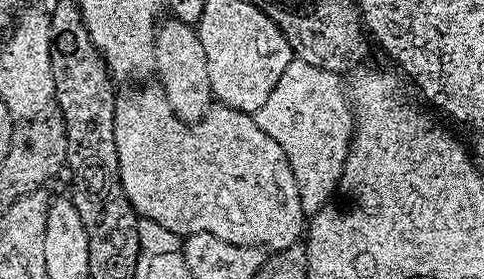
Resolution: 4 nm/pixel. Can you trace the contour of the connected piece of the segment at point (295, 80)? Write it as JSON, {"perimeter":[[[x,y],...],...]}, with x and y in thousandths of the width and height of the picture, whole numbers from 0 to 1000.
{"perimeter":[[[603,204],[589,258],[581,258],[581,287],[572,287],[564,330],[556,330],[556,358],[548,358],[548,373],[539,373],[539,387],[523,412],[539,473],[548,473],[548,487],[564,487],[564,502],[581,516],[581,545],[589,545],[589,573],[597,573],[597,602],[605,602],[605,645],[614,645],[622,746],[634,774],[653,767],[665,738],[686,720],[700,634],[709,627],[709,577],[717,570],[729,491],[729,409],[713,348],[713,308],[709,337],[700,276],[698,262],[655,244],[624,204]]]}

